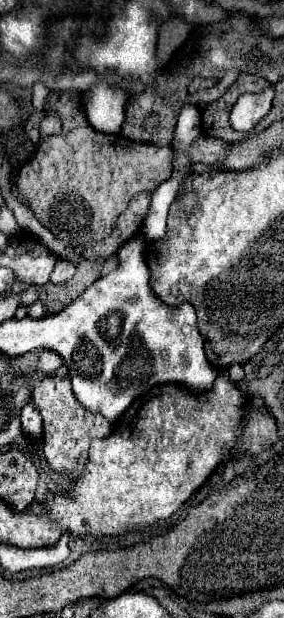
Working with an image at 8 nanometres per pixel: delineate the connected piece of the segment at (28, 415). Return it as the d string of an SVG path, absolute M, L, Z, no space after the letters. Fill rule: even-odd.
M28 402L22 408L22 430L24 430L24 434L28 434L32 438L42 436L42 416L40 416L40 410L36 410L36 406L32 402Z

